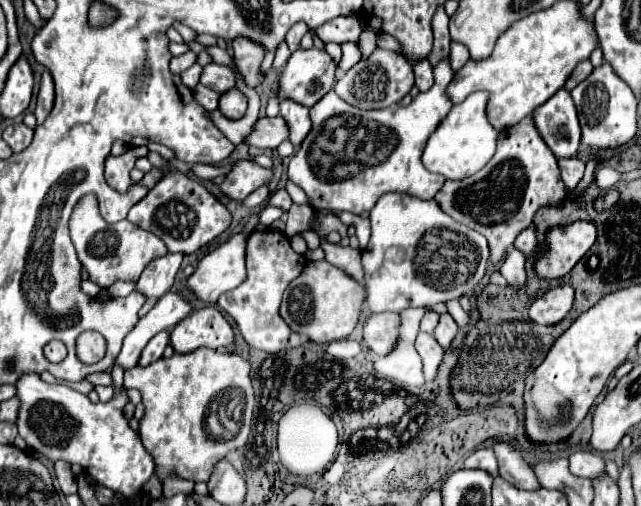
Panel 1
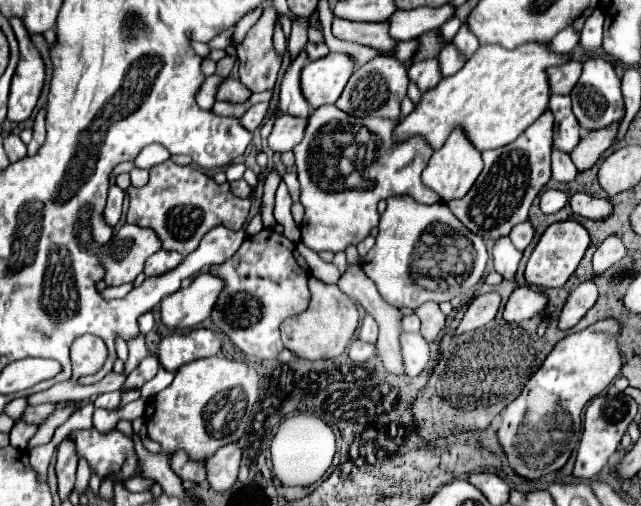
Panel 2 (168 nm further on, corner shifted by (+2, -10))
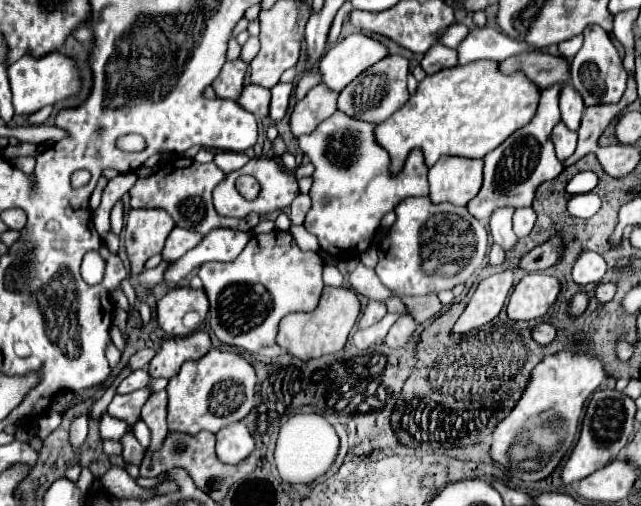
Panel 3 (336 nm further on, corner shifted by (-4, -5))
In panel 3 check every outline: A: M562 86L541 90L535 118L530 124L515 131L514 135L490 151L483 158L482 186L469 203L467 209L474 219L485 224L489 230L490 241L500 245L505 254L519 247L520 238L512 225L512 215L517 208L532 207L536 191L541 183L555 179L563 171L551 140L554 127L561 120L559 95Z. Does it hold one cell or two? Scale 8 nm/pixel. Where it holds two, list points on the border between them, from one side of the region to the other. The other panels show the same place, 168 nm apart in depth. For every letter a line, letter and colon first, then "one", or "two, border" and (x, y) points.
A: two, border (514, 209), (509, 206), (498, 208), (490, 216), (487, 226)

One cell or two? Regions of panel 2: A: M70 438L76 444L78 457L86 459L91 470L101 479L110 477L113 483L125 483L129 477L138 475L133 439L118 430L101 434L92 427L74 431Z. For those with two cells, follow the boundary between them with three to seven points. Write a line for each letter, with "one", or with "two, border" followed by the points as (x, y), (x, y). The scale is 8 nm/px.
A: one

